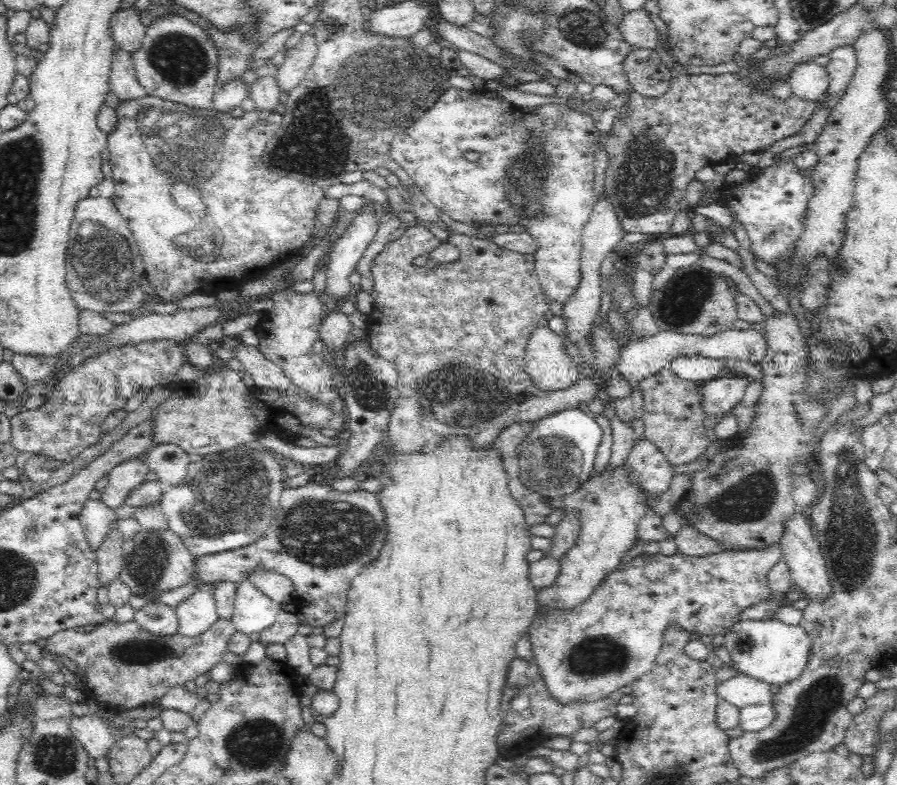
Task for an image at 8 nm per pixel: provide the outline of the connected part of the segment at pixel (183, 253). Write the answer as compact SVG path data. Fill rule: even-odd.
M150 95L138 98L138 100L120 100L120 104L115 109L118 124L108 134L107 138L107 148L110 152L109 164L112 169L111 179L115 186L115 194L111 202L129 225L129 230L134 236L145 267L145 275L148 276L150 286L154 288L157 296L164 298L167 302L178 302L178 300L182 300L184 296L190 296L190 294L216 295L216 292L228 291L230 286L240 287L294 258L310 239L310 232L313 230L314 218L316 218L318 210L318 202L325 197L324 190L312 184L312 182L278 176L275 172L268 170L261 161L267 140L270 140L270 137L276 134L282 124L286 112L285 104L286 102L278 103L272 110L255 108L244 112L241 117L235 118L228 113L216 112L213 108L208 110L191 109L188 106Z

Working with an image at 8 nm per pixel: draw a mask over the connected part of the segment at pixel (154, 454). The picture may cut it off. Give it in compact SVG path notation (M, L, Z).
M158 444L150 448L148 458L149 470L153 470L158 477L158 482L165 491L180 485L187 473L187 466L191 463L188 453L175 444Z

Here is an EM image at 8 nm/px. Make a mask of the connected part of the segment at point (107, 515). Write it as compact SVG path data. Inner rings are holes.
M88 499L82 506L79 519L87 543L94 551L109 536L110 530L116 525L117 515L115 509L106 506L102 499Z

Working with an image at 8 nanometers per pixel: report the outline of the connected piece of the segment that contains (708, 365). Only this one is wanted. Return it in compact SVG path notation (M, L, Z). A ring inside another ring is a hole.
M700 355L674 358L669 368L681 379L694 383L696 380L714 380L728 372L728 368L720 360Z

